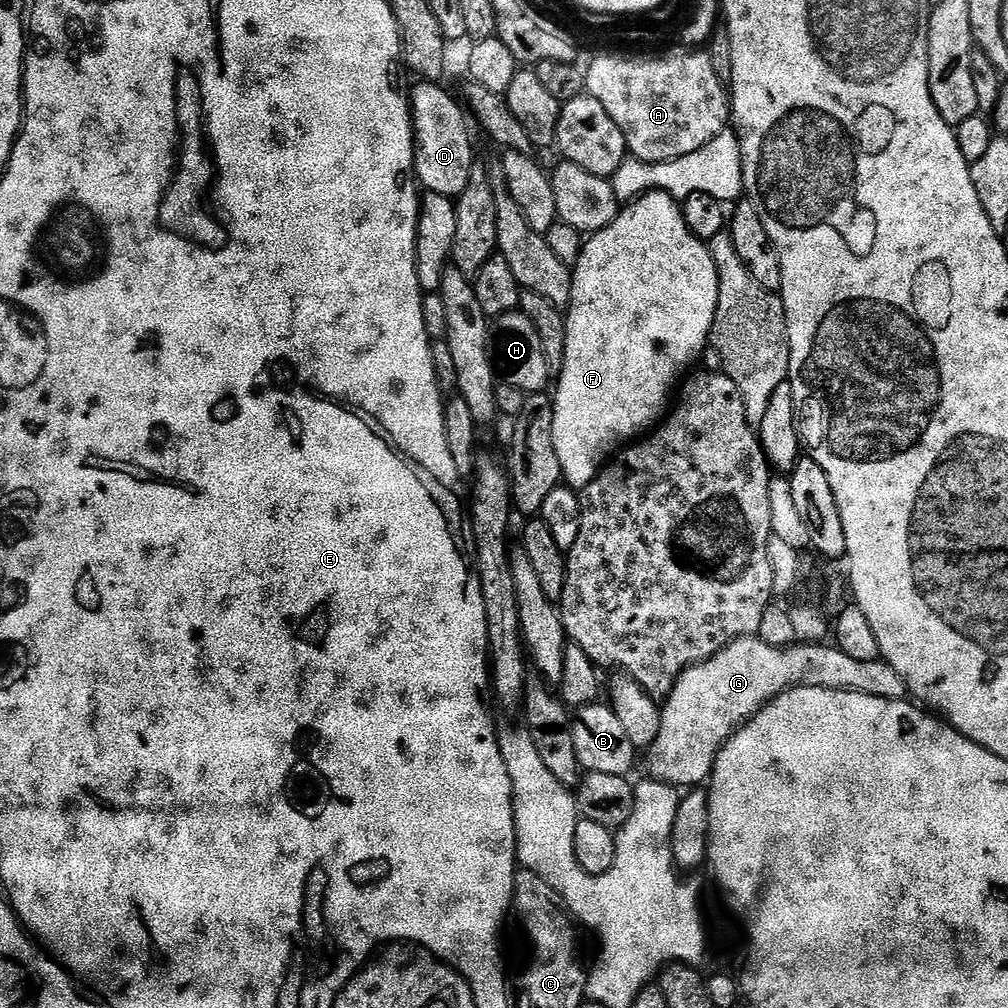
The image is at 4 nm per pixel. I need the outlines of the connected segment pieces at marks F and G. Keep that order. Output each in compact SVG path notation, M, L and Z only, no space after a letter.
M669 192L649 193L641 196L629 208L632 208L629 212L628 209L621 211L610 227L589 235L585 239L582 254L575 268L572 269L572 301L566 309L566 354L564 369L557 383L560 385L557 386L556 392L554 391L552 425L554 426L554 450L558 450L560 475L563 483L573 490L587 488L588 483L600 475L610 458L615 457L625 446L631 445L637 438L643 437L645 433L655 429L661 423L682 377L689 371L687 368L703 354L704 348L706 352L709 347L714 314L718 310L718 270L714 266L712 249L686 226L677 197L671 196Z
M746 636L743 640L726 645L711 660L688 668L676 679L674 690L660 708L658 738L646 752L647 775L677 790L692 790L703 785L711 777L712 767L724 744L753 716L757 716L772 700L790 688L832 688L834 691L857 692L886 700L903 700L908 696L908 688L902 678L898 678L898 674L894 674L894 670L883 660L854 662L854 658L842 654L839 648L826 647L823 643L797 642L790 648L772 648L756 636Z

